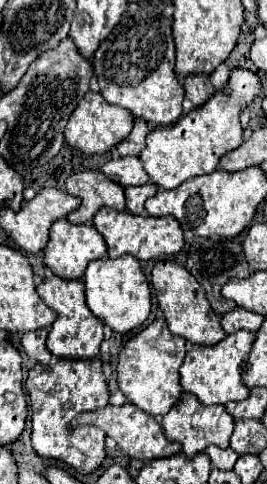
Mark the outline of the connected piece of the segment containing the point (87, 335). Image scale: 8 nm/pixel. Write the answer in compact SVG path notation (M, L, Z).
M51 276L41 286L37 286L37 294L49 308L53 308L59 314L47 338L49 352L57 358L69 358L69 360L97 358L99 344L103 342L103 322L85 304L85 286L79 280L67 282L67 280L59 280Z

